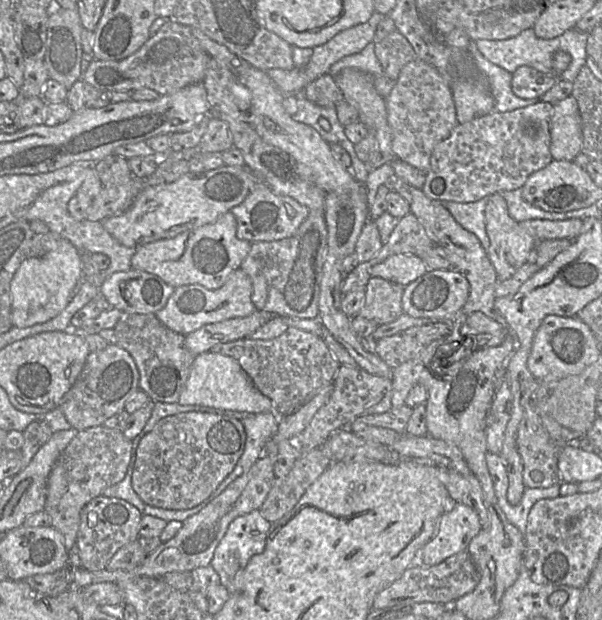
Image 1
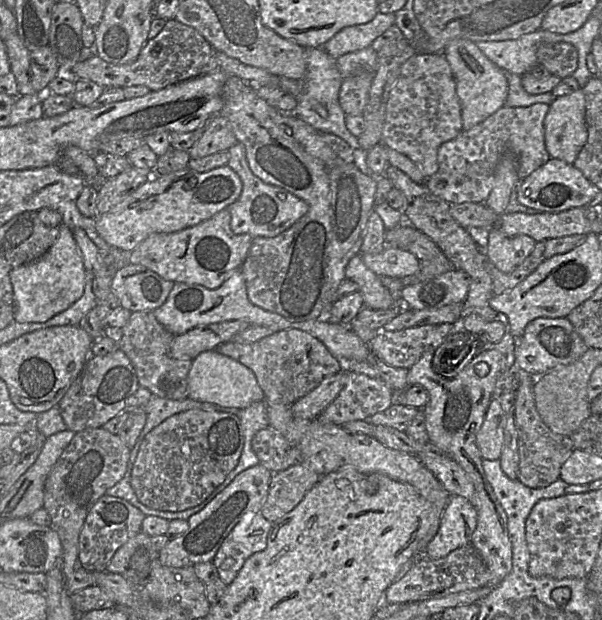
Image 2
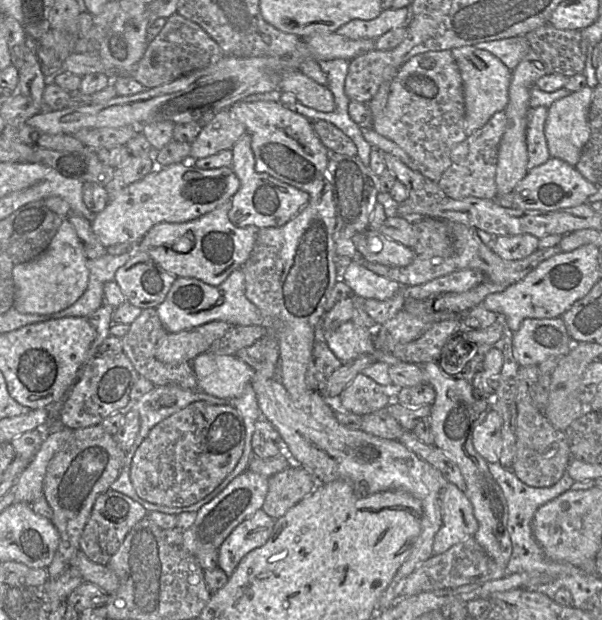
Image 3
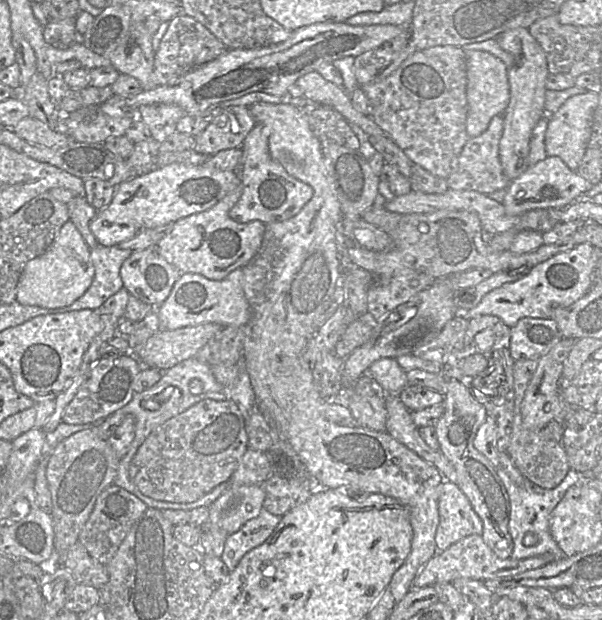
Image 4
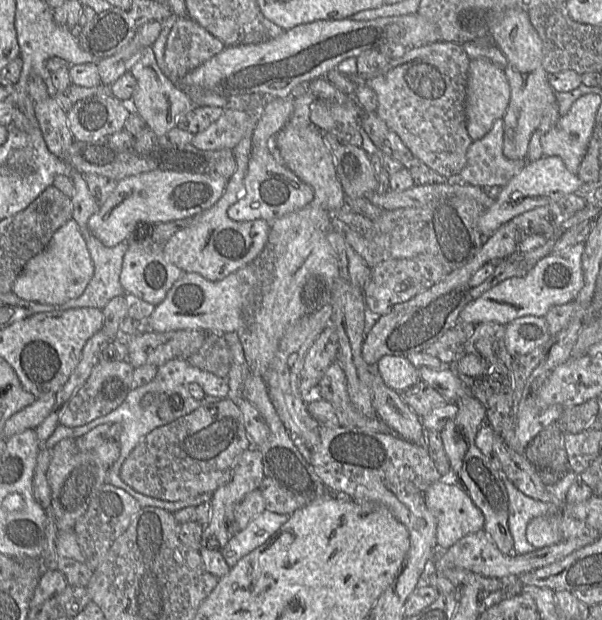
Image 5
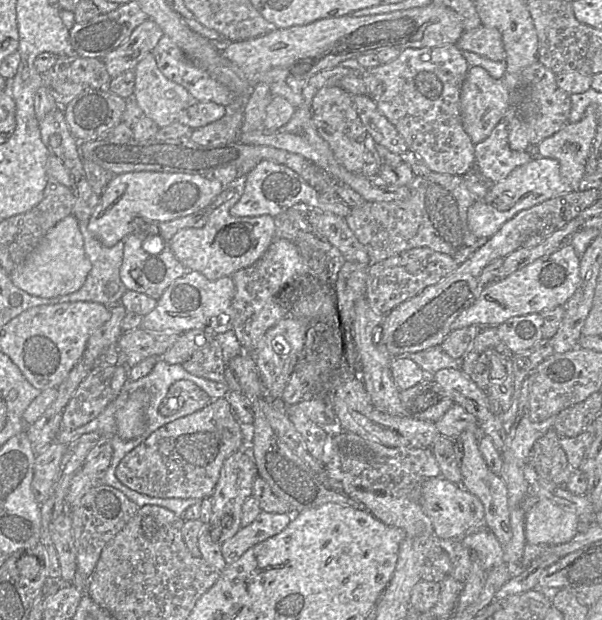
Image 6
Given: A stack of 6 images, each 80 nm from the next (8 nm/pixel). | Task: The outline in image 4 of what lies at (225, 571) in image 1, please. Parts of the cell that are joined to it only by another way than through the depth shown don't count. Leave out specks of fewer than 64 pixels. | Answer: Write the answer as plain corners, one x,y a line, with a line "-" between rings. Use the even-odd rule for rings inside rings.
262,508
257,517
227,537
221,559
230,572
247,552
263,544
272,535
281,519
282,516

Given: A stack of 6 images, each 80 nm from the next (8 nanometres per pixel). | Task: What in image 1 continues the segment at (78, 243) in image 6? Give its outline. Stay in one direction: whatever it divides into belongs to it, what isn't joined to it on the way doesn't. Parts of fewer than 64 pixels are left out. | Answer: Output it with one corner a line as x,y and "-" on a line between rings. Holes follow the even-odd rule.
60,238
56,248
44,256
25,259
16,270
10,284
12,326
30,327
57,316
75,294
75,286
82,275
82,253
64,238

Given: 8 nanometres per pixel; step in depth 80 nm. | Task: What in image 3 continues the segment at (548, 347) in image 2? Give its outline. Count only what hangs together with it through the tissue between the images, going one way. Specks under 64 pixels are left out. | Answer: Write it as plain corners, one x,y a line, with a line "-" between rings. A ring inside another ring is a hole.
561,317
557,318
526,318
517,331
513,332
513,355
519,366
539,365
550,357
563,357
573,346
565,323

